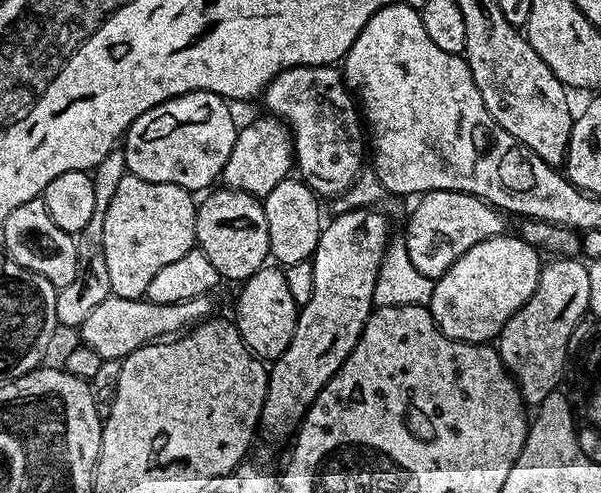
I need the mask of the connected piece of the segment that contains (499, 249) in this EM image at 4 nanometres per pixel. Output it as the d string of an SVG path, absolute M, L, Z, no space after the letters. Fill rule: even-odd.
M509 236L492 237L475 243L471 251L459 255L457 262L443 276L434 280L433 294L427 308L443 335L456 341L469 341L472 345L492 342L511 319L511 315L525 306L539 283L543 257L534 245L528 245L521 236Z

